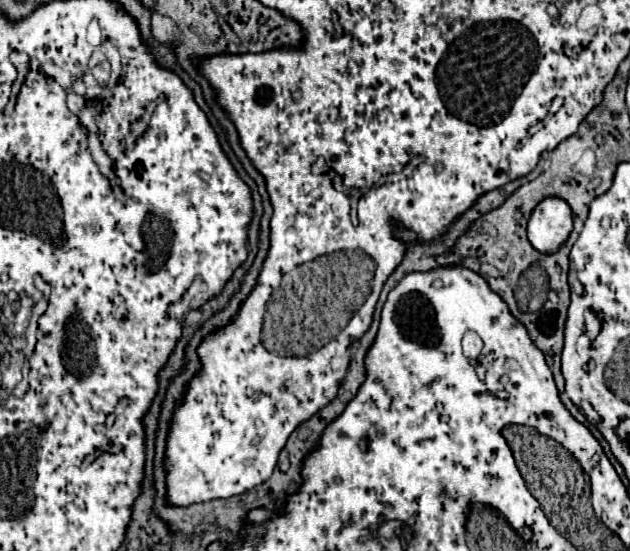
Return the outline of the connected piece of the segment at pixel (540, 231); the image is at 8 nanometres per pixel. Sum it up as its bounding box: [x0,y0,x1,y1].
[527,196,573,254]

